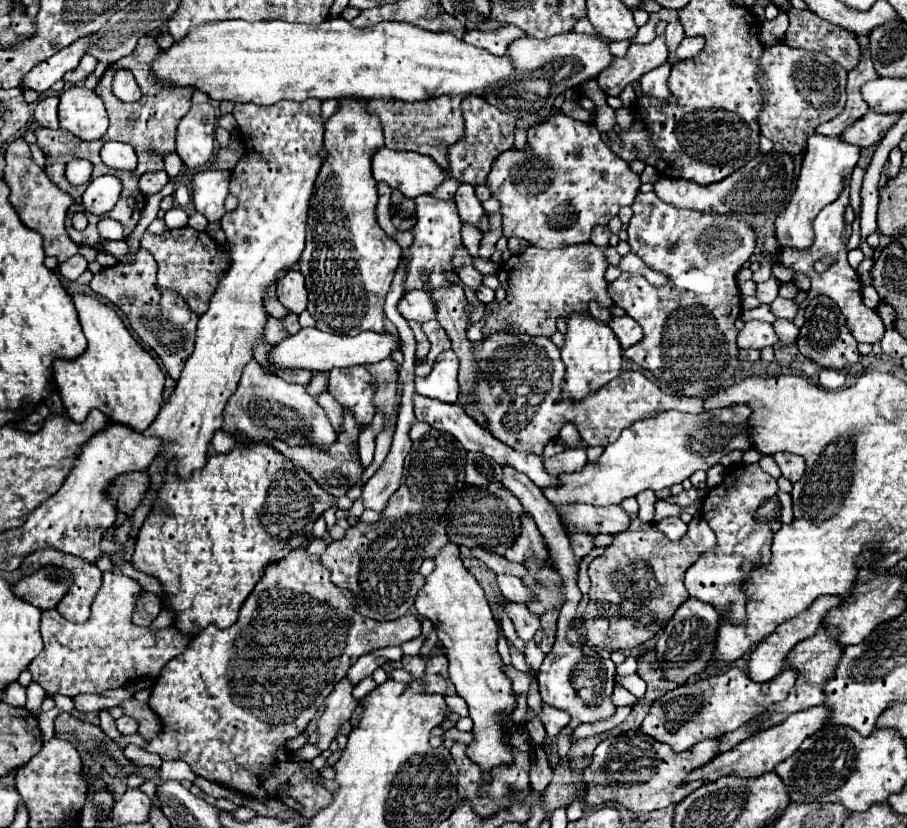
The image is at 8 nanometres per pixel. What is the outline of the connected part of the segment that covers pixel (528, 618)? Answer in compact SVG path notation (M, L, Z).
M508 602L504 608L506 608L506 614L510 616L510 620L514 620L516 632L522 640L528 642L538 634L540 620L538 620L538 616L532 616L526 606L520 606L516 602Z

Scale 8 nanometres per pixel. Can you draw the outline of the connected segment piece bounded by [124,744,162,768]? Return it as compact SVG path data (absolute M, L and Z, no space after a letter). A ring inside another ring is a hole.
M128 744L125 748L124 754L128 759L141 766L159 768L162 764L162 759L158 755L147 752L134 744Z

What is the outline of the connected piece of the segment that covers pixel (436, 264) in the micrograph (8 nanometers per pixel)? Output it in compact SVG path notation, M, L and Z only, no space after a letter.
M428 194L418 196L414 202L418 202L416 208L416 216L418 222L412 228L414 234L414 244L408 250L408 278L406 278L406 290L414 290L414 288L424 288L424 274L430 272L430 282L428 286L444 286L450 284L444 276L444 270L454 272L452 268L452 254L462 248L462 240L460 240L460 216L456 214L456 204L452 200L438 200L432 198Z

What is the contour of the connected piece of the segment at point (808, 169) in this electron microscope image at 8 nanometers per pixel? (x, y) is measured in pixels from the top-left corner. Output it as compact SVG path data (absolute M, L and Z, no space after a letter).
M812 134L808 138L808 148L804 154L796 190L794 190L788 206L784 208L784 212L780 212L778 218L774 220L776 240L778 240L780 248L804 250L814 242L814 230L812 230L814 218L826 204L834 202L840 196L840 192L844 188L844 176L848 176L854 170L858 158L860 158L860 148L842 142L840 136L826 138L820 134Z

